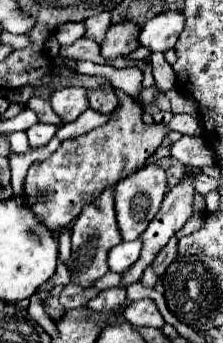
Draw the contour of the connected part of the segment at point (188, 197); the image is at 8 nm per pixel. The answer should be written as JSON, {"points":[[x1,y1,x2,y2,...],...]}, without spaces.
{"points":[[186,173,186,175,182,177,182,181,166,193,166,197,164,197,164,201,162,201,162,207,158,209,156,217,150,221,148,229,140,235,140,239,142,239,142,243,144,243,142,253,140,253,140,259,122,275,122,283,120,283,120,285,130,285,130,283,138,281,138,277,142,277,142,269,146,269,146,265,150,265,150,263,154,261,156,253,158,253,158,251,168,243,168,239,190,219,190,215,192,215,192,211,194,211,194,205,192,205,192,203,194,203,194,177,196,177,196,173]]}

